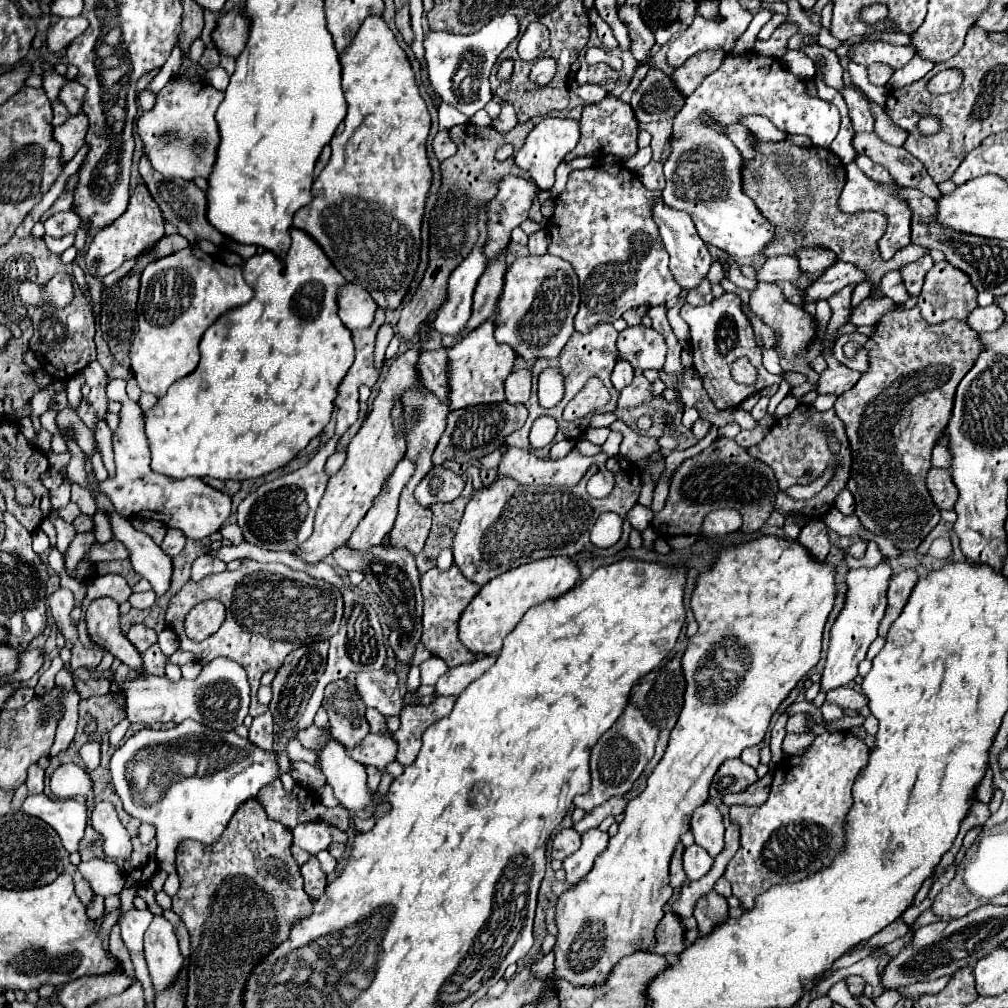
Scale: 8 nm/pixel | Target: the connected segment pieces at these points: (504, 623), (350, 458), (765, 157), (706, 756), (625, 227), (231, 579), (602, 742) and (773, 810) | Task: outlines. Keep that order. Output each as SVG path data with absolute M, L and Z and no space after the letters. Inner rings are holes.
M541 559L527 563L523 567L511 569L503 575L497 575L471 599L465 611L459 617L459 641L475 655L499 655L505 635L509 635L521 617L535 605L543 601L557 599L579 581L579 567L571 559Z
M409 347L403 355L399 355L393 365L389 367L389 373L385 381L381 383L381 391L377 399L373 401L373 409L369 411L365 423L361 425L359 433L351 439L347 445L347 461L345 465L329 477L325 495L319 503L319 509L315 513L315 527L313 535L295 551L295 555L305 561L307 565L317 565L325 561L327 555L331 555L335 549L339 549L355 531L363 515L371 509L375 497L381 491L381 485L385 477L397 467L397 463L403 459L403 443L407 441L407 429L403 429L403 435L397 435L391 423L391 407L393 399L401 399L403 391L411 387L411 383L419 383L419 375L415 375L415 359L419 357L417 347Z
M753 137L753 149L755 157L751 161L743 163L741 169L741 181L743 181L743 193L747 193L753 203L759 207L761 215L775 227L773 239L767 243L763 249L765 257L775 257L775 255L795 255L799 249L805 247L825 247L831 249L839 261L853 263L865 273L865 279L871 281L871 297L881 299L884 297L879 289L879 283L885 273L900 270L903 266L912 263L929 254L929 250L913 245L897 251L892 260L883 261L879 255L877 241L883 237L885 227L887 227L887 217L877 211L859 211L859 213L841 213L839 211L839 195L845 185L845 167L837 155L833 155L829 149L819 149L819 147L797 147L791 141L779 141L779 143L763 143L757 137Z
M775 535L721 547L711 569L697 577L691 607L699 631L689 637L689 645L681 657L687 679L685 707L671 731L663 759L647 779L645 791L629 801L617 835L609 839L607 849L595 859L595 865L583 883L565 891L557 901L557 943L553 947L557 977L567 979L569 983L599 983L621 957L649 949L651 943L655 943L655 927L663 919L663 909L673 895L669 885L673 849L681 835L689 831L693 811L709 799L709 785L719 765L739 757L745 747L761 743L779 703L789 695L797 681L817 665L823 627L835 601L833 579L835 569L831 565L815 563L815 559L811 561L807 551L803 551L803 545Z
M595 165L581 171L571 171L565 191L555 199L555 213L547 221L547 233L551 237L549 255L557 255L569 261L579 277L581 305L575 315L575 329L589 333L599 323L611 323L633 307L657 307L679 295L675 279L669 271L669 255L659 239L659 229L653 221L653 201L661 199L661 191L649 191L637 179L635 173L623 165Z
M243 559L241 569L237 571L211 573L197 583L187 581L169 601L165 629L171 629L179 637L181 649L195 653L195 661L199 663L209 663L219 655L235 659L247 671L251 685L249 715L257 717L259 713L267 711L267 707L259 705L257 701L261 675L269 669L277 671L291 651L335 635L341 615L343 599L339 589L331 587L331 583L315 579L303 571L295 571L283 563L257 563ZM207 599L219 599L227 607L227 617L215 635L195 643L185 635L183 621L197 603Z
M629 701L623 715L615 721L611 729L607 729L599 737L599 743L591 749L591 759L589 759L591 789L583 795L577 795L573 799L573 805L581 807L583 811L593 811L607 799L627 793L633 787L635 779L643 773L645 765L651 761L657 739L659 739L659 729L647 723L643 717L643 711L635 703Z
M845 731L821 733L813 739L803 755L787 757L777 765L769 797L763 805L731 807L731 821L737 821L741 827L741 847L729 861L725 877L729 877L733 895L741 901L743 909L751 909L755 897L769 887L779 883L797 883L831 863L831 859L843 847L843 823L847 811L851 809L851 787L855 775L859 775L859 771L867 765L867 759L869 751L863 739Z

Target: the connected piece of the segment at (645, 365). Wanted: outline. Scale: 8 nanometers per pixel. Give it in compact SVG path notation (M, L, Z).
M643 325L627 327L617 337L617 359L629 361L633 369L663 371L666 353L663 335Z

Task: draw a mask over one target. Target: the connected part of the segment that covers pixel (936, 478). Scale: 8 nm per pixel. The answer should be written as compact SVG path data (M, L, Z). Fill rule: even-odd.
M933 467L927 473L927 485L929 485L931 497L933 497L933 501L935 501L935 505L939 509L953 509L955 507L957 497L959 497L959 491L955 489L955 483L949 477L949 471L947 469Z

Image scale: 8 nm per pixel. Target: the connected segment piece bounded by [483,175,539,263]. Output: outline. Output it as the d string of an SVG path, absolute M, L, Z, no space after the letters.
M505 175L497 183L497 195L487 207L487 243L483 245L483 255L489 261L499 259L503 249L509 245L511 231L519 227L529 213L535 189L533 181Z

